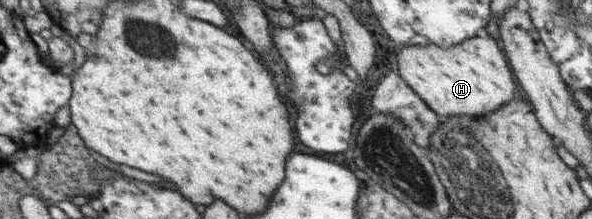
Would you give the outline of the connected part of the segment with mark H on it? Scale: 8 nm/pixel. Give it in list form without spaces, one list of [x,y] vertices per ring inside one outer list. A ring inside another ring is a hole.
[[[491,36],[472,37],[448,49],[438,45],[397,46],[396,63],[402,79],[440,117],[488,117],[519,96],[507,57]]]

